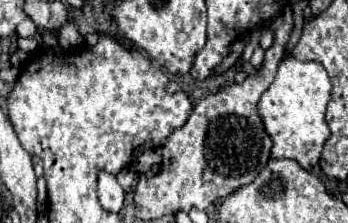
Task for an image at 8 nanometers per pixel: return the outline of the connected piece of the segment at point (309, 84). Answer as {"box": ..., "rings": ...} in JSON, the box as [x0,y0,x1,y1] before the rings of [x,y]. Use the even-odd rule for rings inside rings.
{"box":[258,56,332,170],"rings":[[[292,56],[280,62],[274,82],[262,94],[258,104],[258,112],[264,120],[266,132],[274,142],[274,158],[296,160],[304,170],[310,170],[320,162],[322,146],[330,138],[330,128],[324,120],[330,96],[332,84],[328,72],[320,62],[298,62]]]}

